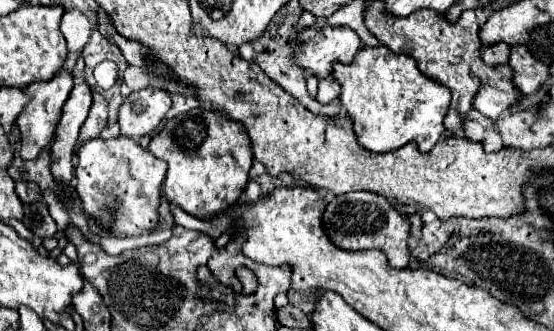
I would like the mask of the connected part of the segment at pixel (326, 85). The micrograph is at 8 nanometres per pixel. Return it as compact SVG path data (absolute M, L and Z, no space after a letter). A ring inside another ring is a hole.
M328 76L328 78L320 80L320 84L318 84L318 94L316 94L316 100L318 100L320 104L328 104L328 102L332 102L332 100L336 98L338 90L340 90L338 82L336 82L332 76Z

